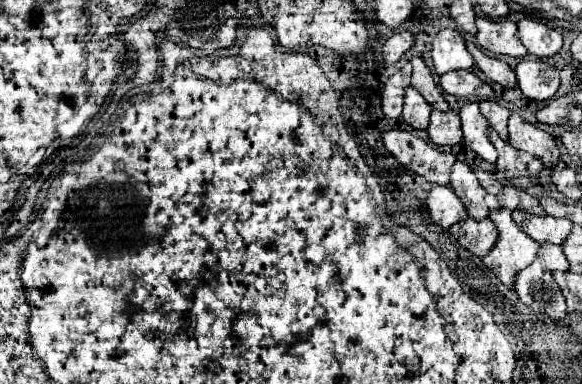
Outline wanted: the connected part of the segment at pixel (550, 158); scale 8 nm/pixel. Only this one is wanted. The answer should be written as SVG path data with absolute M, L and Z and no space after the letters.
M511 114L509 118L509 144L515 150L539 158L545 168L553 168L559 162L559 146L555 138L523 120L519 114Z

